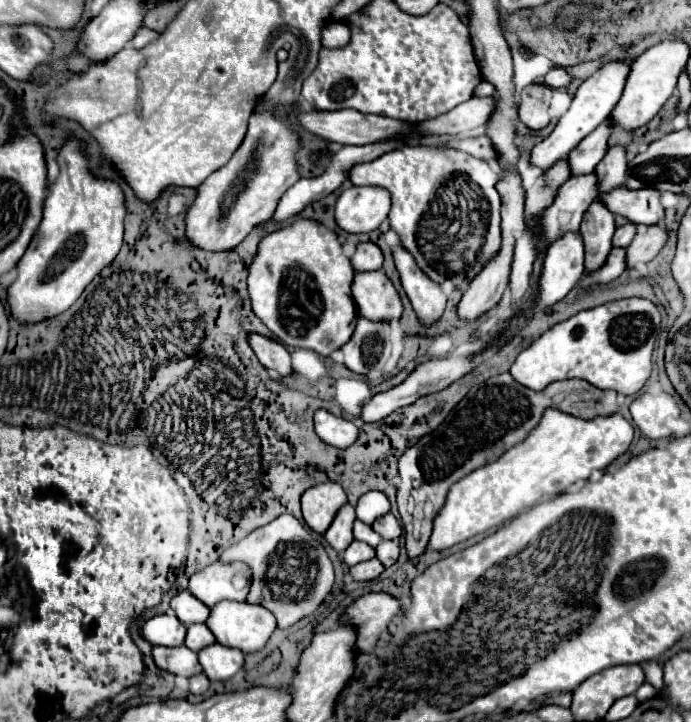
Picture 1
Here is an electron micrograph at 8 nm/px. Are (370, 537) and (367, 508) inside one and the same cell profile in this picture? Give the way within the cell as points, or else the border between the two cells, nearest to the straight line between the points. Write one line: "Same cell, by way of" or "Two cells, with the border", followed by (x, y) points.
Two cells, with the border (357, 517), (360, 520), (363, 520), (366, 524), (372, 525)

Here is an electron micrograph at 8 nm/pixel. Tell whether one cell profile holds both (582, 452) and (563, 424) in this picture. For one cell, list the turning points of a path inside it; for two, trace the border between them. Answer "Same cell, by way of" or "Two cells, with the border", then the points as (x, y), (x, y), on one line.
Same cell, by way of (576, 446)

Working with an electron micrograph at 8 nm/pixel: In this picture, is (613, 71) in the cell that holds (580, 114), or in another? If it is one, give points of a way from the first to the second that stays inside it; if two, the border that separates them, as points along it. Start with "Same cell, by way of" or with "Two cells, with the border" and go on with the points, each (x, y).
Same cell, by way of (605, 95)

